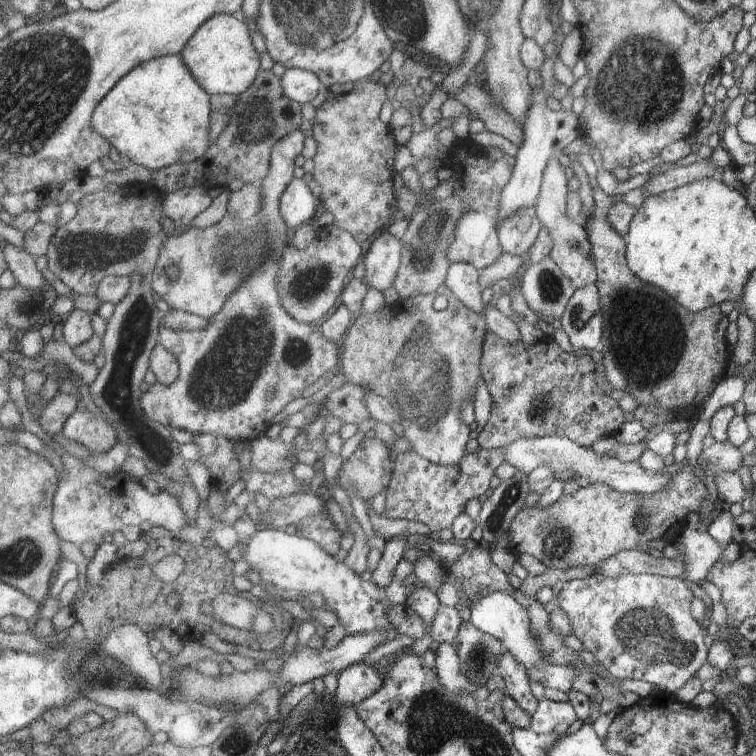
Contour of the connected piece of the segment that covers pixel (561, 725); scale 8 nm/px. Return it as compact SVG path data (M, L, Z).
M544 699L538 702L529 728L537 734L549 734L556 730L556 733L563 735L577 719L570 701Z

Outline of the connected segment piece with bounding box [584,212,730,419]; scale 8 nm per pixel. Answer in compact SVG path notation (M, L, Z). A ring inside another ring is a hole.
M596 212L584 224L591 251L597 268L596 288L600 293L602 306L602 340L605 378L613 390L624 390L632 395L639 405L658 404L664 410L678 412L676 419L696 415L717 385L716 380L726 375L730 352L726 350L726 328L728 318L720 312L719 305L712 305L700 312L684 308L675 297L668 296L664 289L648 284L630 270L626 252L627 243L608 221L605 213Z

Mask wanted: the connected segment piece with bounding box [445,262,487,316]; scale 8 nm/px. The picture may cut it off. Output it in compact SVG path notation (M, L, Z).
M451 263L447 270L445 286L448 286L469 309L484 316L487 305L482 301L483 288L480 288L478 278L479 269L474 268L470 263Z

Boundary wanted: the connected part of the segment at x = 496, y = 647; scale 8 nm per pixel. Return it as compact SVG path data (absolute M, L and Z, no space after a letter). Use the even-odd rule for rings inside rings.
M463 621L454 648L460 660L461 673L475 686L486 686L492 676L499 674L498 660L500 660L500 656L502 656L505 651L501 646L501 642L497 638L494 638L494 636L478 630L478 628L472 624L472 621Z

